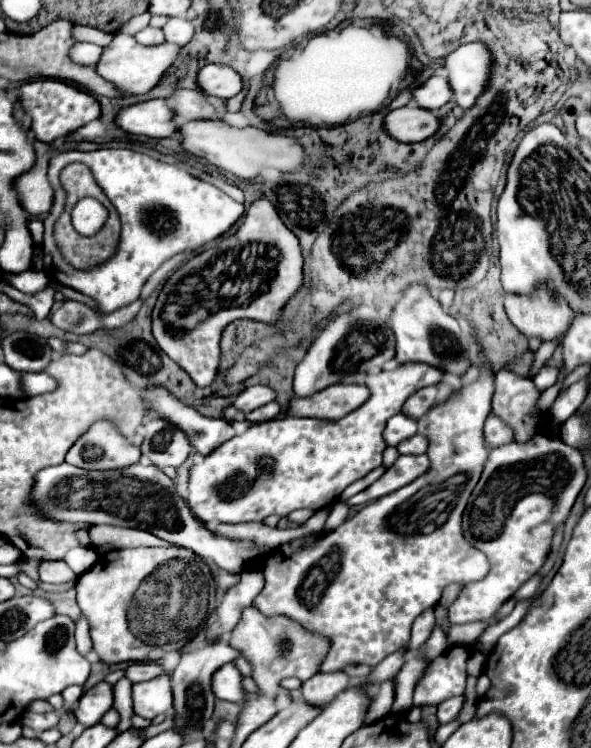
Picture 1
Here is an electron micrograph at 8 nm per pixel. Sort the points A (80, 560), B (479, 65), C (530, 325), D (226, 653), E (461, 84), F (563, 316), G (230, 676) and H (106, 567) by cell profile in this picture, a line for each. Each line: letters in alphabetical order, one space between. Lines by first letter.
A
B E
C F
D
G
H

